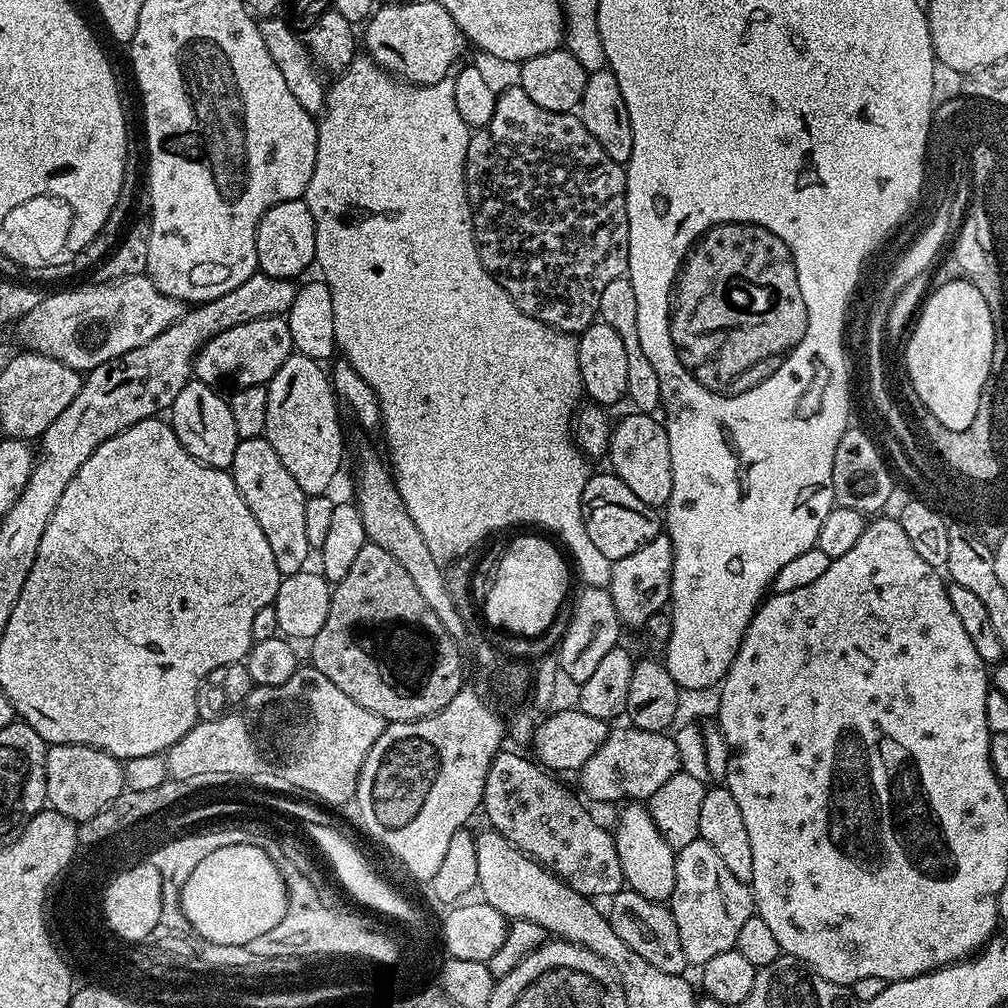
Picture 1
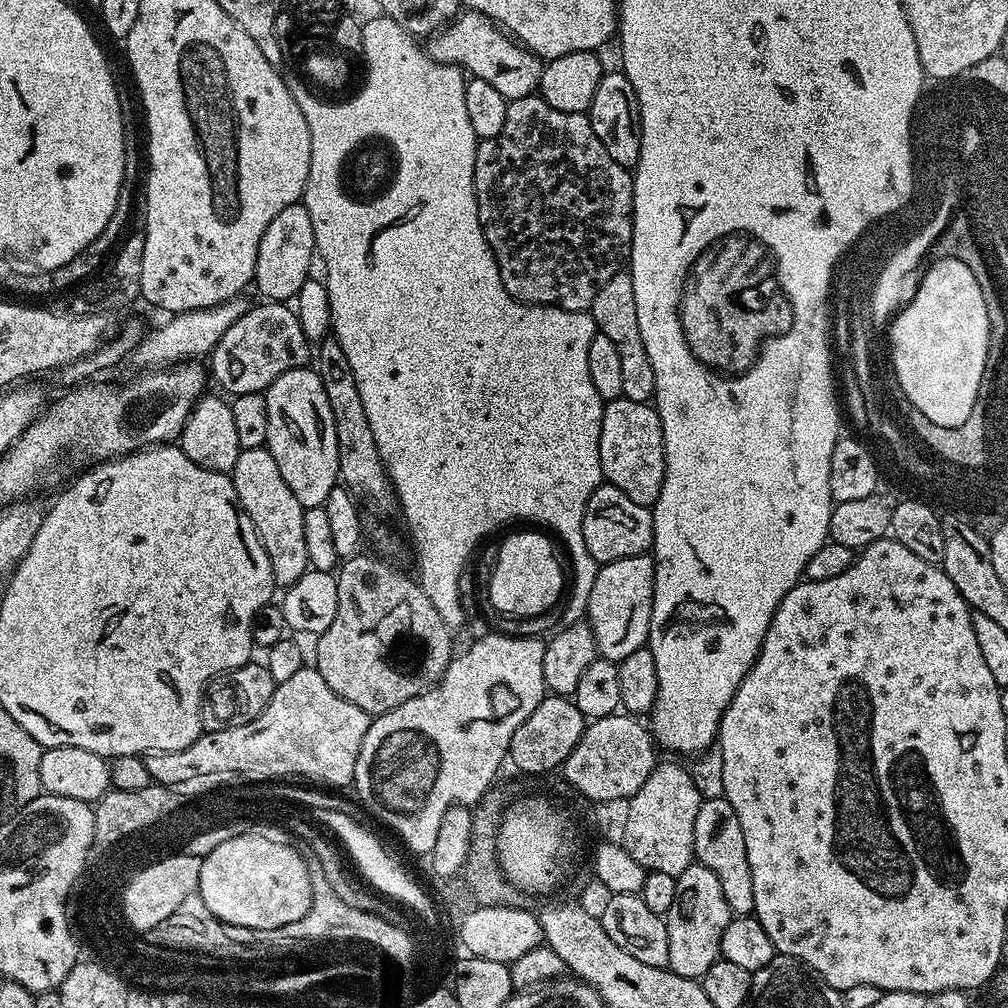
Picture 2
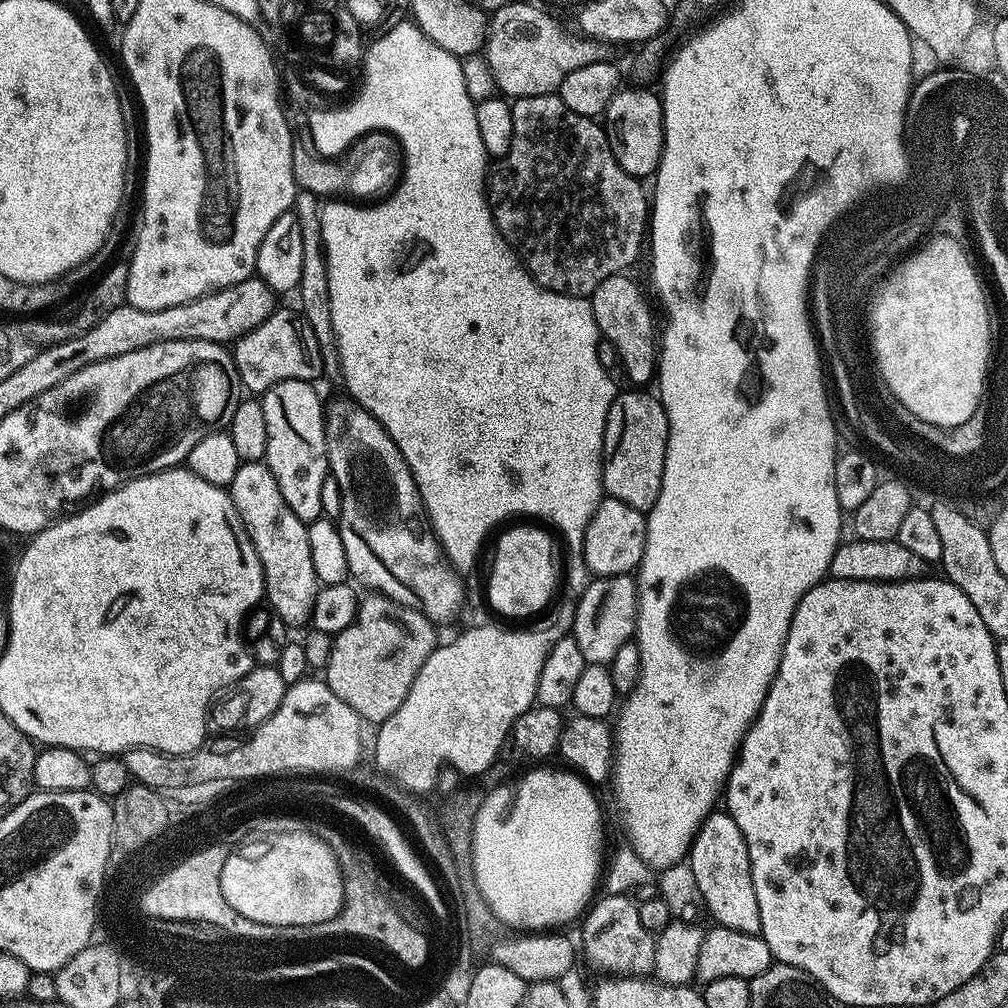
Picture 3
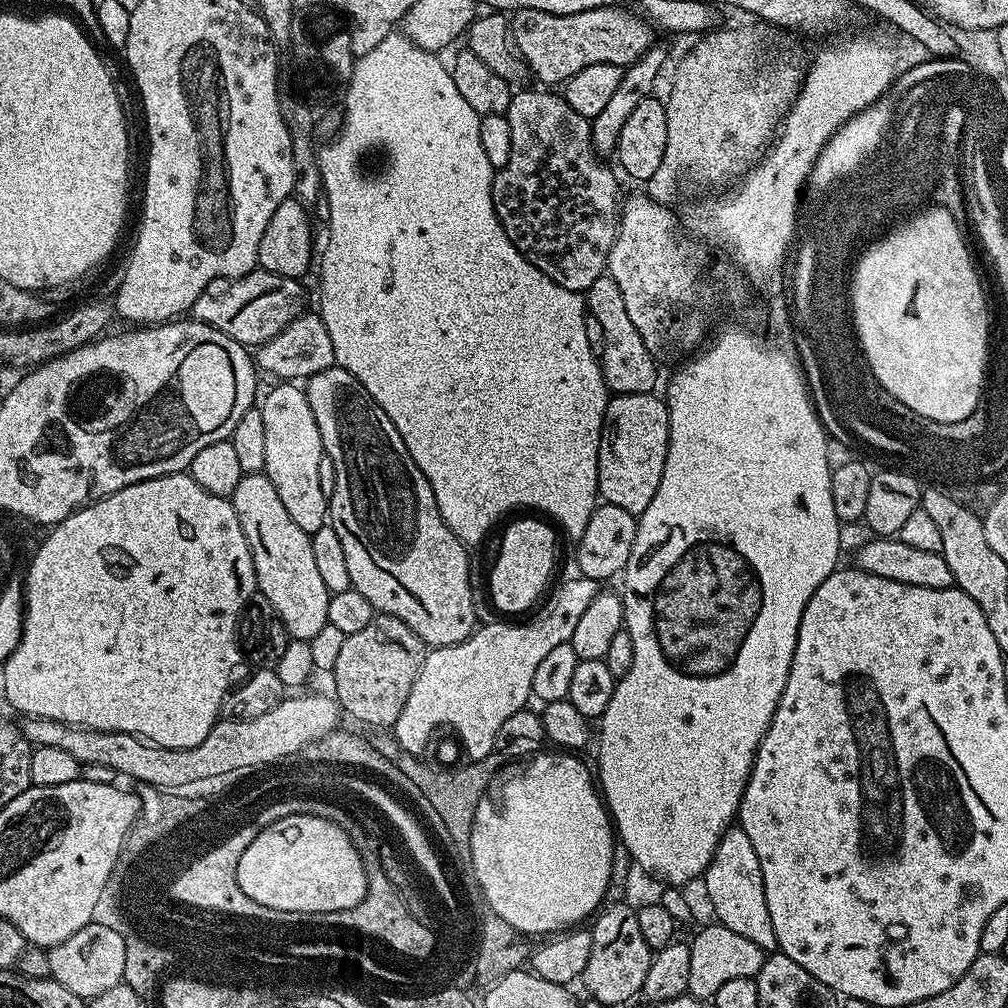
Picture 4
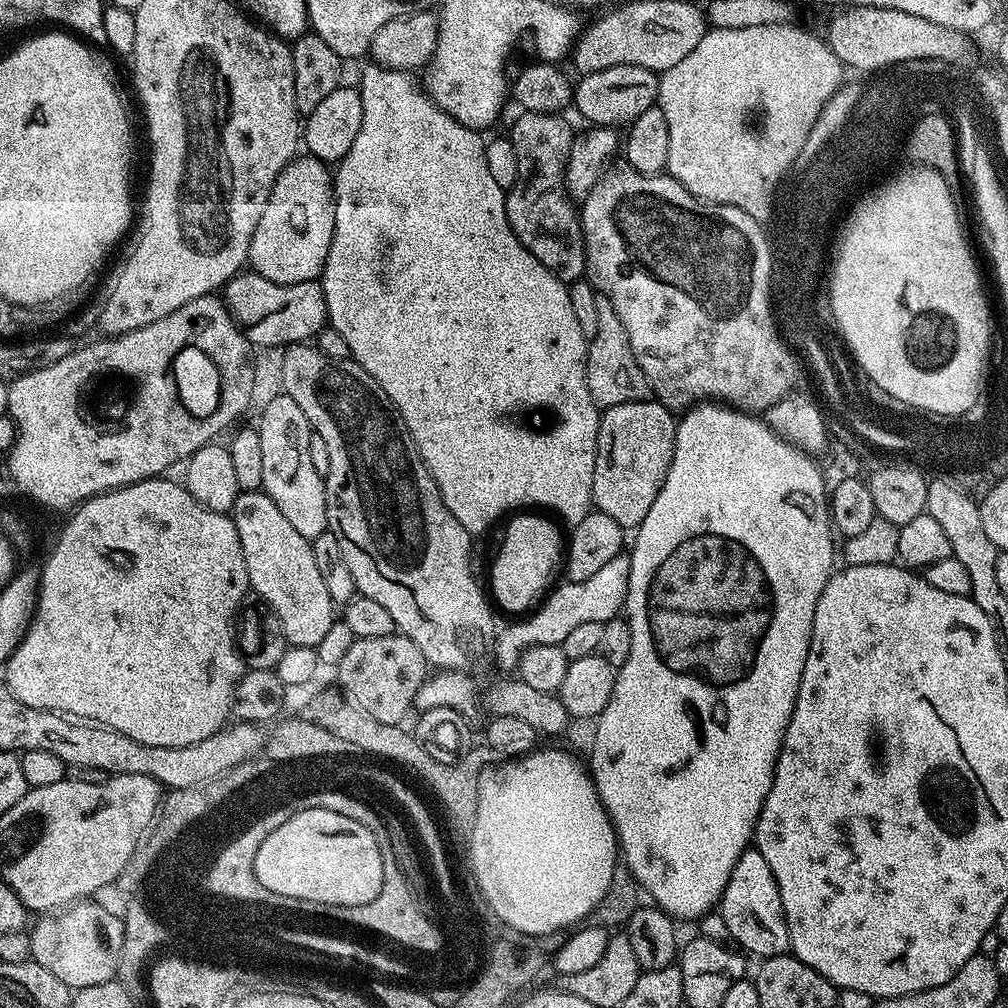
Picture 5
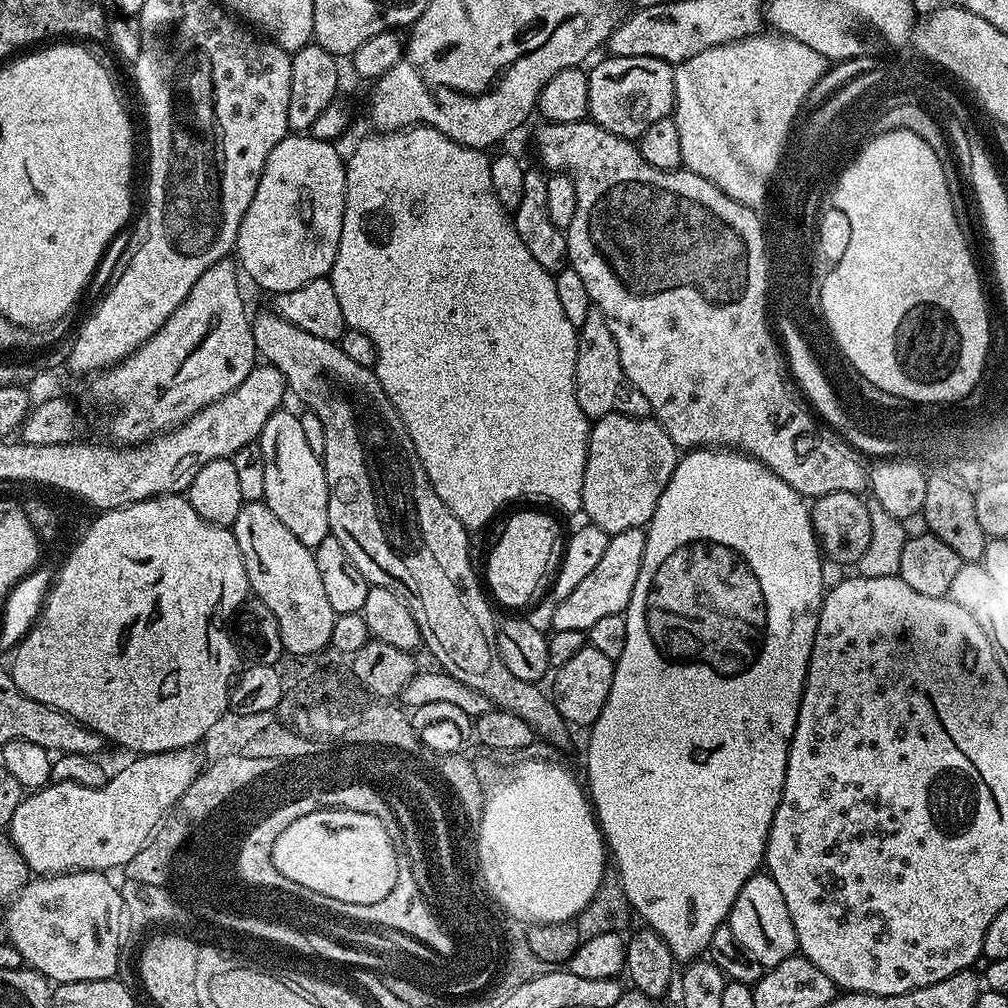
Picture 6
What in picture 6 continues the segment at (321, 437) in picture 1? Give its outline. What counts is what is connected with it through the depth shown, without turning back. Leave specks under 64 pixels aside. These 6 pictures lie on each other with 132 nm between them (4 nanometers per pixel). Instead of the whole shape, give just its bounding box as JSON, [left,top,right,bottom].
[258,411,330,549]

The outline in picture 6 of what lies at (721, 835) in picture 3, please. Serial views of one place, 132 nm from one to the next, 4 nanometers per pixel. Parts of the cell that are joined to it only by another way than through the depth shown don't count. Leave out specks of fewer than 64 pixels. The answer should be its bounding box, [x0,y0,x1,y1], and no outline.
[726,874,797,969]

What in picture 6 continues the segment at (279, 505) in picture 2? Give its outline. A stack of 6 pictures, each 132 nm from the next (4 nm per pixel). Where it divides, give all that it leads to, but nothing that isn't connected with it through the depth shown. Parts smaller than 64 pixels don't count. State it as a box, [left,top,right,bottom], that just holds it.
[231,502,337,656]

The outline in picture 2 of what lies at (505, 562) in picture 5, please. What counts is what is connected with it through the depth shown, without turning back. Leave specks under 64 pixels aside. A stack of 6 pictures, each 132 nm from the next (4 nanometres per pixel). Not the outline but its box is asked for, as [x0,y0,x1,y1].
[486,532,566,618]

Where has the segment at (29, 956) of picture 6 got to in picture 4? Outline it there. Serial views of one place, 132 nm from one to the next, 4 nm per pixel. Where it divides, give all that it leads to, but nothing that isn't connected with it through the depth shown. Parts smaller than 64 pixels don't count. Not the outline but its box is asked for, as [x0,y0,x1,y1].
[48,922,126,1002]

